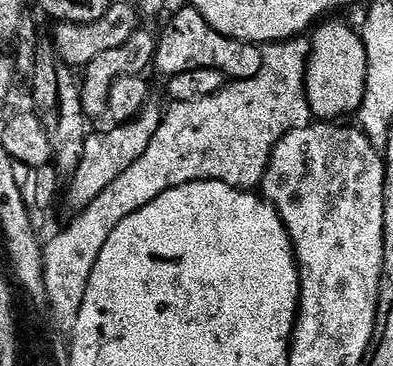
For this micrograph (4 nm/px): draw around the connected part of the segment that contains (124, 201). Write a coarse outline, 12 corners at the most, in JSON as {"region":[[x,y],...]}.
{"region":[[307,36],[172,103],[150,147],[43,246],[57,326],[110,231],[192,181],[255,190],[312,120]]}

